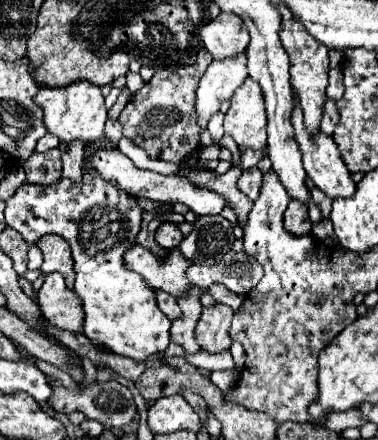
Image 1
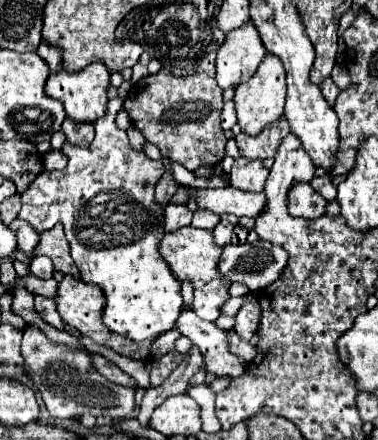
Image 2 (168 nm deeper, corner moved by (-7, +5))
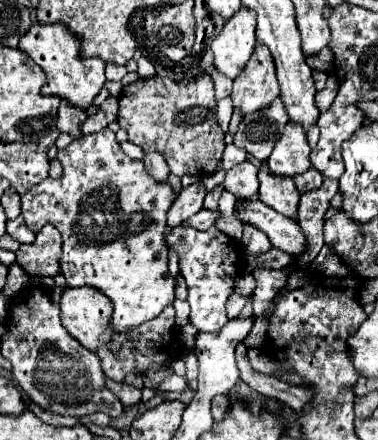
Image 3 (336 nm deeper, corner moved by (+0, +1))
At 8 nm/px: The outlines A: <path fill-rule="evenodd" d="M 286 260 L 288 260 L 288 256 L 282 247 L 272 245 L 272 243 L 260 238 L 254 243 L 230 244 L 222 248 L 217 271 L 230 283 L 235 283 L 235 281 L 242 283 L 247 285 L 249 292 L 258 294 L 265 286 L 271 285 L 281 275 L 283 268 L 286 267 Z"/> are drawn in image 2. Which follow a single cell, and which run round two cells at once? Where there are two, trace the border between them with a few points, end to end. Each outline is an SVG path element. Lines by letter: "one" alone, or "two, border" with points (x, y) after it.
A: one

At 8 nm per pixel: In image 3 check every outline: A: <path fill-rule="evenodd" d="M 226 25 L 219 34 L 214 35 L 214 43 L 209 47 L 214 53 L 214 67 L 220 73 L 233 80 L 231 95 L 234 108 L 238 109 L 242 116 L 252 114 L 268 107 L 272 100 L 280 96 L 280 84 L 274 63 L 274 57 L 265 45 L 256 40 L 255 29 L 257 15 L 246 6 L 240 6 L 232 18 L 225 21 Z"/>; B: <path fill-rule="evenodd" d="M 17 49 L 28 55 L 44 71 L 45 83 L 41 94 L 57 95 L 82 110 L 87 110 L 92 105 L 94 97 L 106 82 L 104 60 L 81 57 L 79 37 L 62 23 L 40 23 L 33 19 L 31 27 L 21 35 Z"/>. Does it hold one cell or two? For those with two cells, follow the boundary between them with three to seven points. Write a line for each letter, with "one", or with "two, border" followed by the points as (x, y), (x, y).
A: two, border (257, 42), (253, 46), (253, 50), (243, 69), (232, 79)
B: one

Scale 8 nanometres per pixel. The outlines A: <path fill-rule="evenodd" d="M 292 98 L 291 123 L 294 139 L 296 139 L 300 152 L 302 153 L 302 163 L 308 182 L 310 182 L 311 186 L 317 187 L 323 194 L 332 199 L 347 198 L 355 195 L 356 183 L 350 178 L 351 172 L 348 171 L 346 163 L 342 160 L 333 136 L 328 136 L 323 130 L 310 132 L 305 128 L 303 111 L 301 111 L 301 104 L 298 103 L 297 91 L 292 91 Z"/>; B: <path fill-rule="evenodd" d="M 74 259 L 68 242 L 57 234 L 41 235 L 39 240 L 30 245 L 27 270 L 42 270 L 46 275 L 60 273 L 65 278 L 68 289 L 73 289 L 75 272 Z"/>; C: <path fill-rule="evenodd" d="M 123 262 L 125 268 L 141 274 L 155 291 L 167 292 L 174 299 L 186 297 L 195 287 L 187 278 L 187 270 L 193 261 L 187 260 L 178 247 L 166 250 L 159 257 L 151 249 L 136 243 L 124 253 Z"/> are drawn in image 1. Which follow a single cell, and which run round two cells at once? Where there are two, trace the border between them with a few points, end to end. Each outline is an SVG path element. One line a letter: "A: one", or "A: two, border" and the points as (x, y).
A: one
B: two, border (35, 242), (42, 254), (41, 269)
C: one

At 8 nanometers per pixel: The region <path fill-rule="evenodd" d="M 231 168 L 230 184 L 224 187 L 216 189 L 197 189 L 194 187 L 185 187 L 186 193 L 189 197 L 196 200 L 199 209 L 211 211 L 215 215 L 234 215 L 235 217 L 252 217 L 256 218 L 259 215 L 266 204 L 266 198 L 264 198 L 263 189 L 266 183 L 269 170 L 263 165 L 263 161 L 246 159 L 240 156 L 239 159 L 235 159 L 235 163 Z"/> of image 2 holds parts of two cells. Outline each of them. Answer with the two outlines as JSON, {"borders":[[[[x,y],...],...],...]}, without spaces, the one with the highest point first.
{"borders":[[[[240,156],[239,159],[235,159],[232,167],[228,173],[232,187],[251,194],[263,192],[269,174],[269,170],[263,165],[263,161]]],[[[230,184],[216,189],[185,187],[189,197],[196,200],[199,209],[211,211],[215,215],[256,218],[266,204],[262,192],[251,194],[232,187]]]]}

